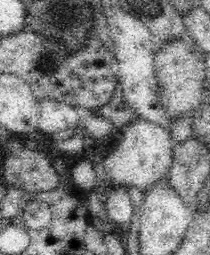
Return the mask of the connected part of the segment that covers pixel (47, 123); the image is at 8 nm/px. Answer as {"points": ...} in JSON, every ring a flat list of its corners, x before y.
{"points":[[44,99,39,106,39,133,49,135,69,128,71,124,80,124,75,107,58,100]]}

